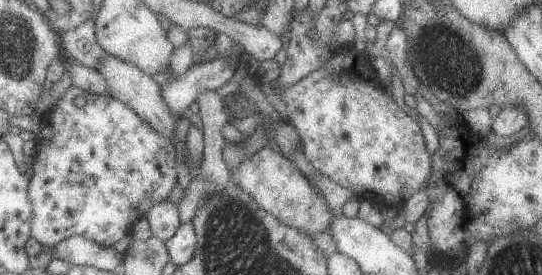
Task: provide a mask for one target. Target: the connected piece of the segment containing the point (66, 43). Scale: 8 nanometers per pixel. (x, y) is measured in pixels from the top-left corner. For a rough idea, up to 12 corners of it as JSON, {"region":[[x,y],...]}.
{"region":[[94,20],[61,35],[66,58],[95,70],[107,51]]}

